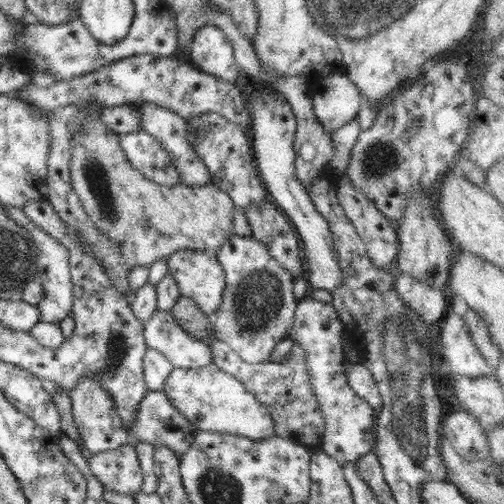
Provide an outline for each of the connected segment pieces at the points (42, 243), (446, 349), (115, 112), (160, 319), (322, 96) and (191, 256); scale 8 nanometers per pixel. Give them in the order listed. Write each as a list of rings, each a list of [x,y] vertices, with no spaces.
[[[3,205],[7,215],[15,220],[22,228],[27,230],[35,252],[35,272],[36,279],[41,283],[43,288],[43,297],[37,304],[41,320],[48,323],[57,323],[66,318],[72,317],[72,289],[73,284],[69,269],[69,252],[65,246],[62,246],[56,239],[53,239],[48,233],[45,233],[39,226],[36,226],[24,213],[23,209]]]
[[[446,313],[444,317],[440,334],[440,352],[445,361],[448,361],[452,373],[466,378],[496,376],[497,368],[490,367],[478,348],[475,348],[463,317],[456,313]]]
[[[134,104],[104,107],[99,110],[99,116],[107,129],[112,132],[130,135],[136,130],[141,130],[141,112]]]
[[[156,309],[143,325],[143,337],[147,347],[164,354],[175,368],[196,369],[213,362],[212,348],[207,341],[199,341],[190,336],[172,316],[171,311]]]
[[[344,70],[325,76],[321,82],[318,82],[318,86],[323,91],[312,94],[313,111],[326,132],[332,133],[339,130],[359,114],[364,96],[362,96],[360,89],[344,74]]]
[[[179,250],[167,257],[167,265],[171,277],[177,282],[179,296],[193,298],[202,312],[212,316],[222,302],[224,287],[227,285],[216,251]]]

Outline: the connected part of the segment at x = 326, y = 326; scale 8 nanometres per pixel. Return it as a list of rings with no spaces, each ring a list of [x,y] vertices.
[[[306,298],[298,301],[299,306],[296,307],[292,330],[287,334],[288,338],[293,340],[293,344],[299,344],[306,351],[306,367],[310,372],[310,383],[316,395],[322,419],[324,419],[324,433],[320,438],[320,446],[322,451],[334,460],[344,466],[346,462],[355,462],[361,456],[368,454],[374,450],[374,433],[375,433],[375,418],[376,411],[364,400],[360,399],[350,386],[348,385],[348,364],[351,362],[344,353],[342,344],[343,336],[345,335],[344,323],[340,320],[334,305],[328,302],[320,302],[313,298]]]

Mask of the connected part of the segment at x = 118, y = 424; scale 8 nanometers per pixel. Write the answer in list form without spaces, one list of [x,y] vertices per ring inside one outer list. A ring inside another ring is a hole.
[[[82,377],[80,383],[76,383],[76,387],[69,392],[69,398],[71,399],[74,425],[80,433],[78,443],[84,449],[88,449],[91,454],[96,454],[130,444],[128,428],[116,413],[112,397],[106,393],[106,390],[102,389],[102,385],[96,379]]]

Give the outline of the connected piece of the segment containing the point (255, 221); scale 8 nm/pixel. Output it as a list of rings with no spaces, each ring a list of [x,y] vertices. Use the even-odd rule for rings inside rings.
[[[270,198],[260,204],[251,204],[246,212],[252,237],[267,246],[269,253],[297,278],[303,275],[303,255],[299,233],[290,219]]]

